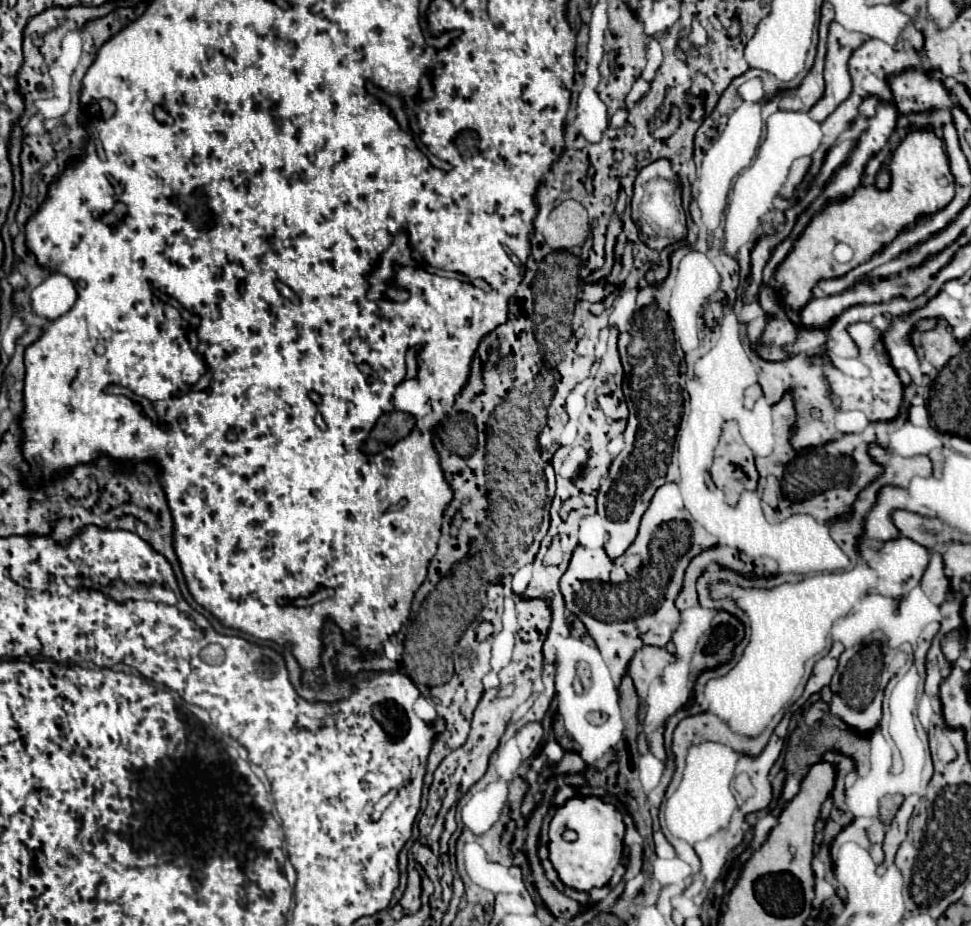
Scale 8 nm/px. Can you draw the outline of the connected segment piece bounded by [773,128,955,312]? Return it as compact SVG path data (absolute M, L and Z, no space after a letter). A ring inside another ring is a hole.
M913 128L895 148L887 170L891 172L889 190L881 192L875 186L859 186L851 198L827 206L805 228L791 254L775 272L773 288L783 294L779 300L785 308L799 312L813 298L813 286L819 280L841 278L855 266L867 262L879 250L883 250L883 246L893 242L899 232L913 228L919 218L943 210L955 196L955 178L949 168L949 158L943 148L943 140L937 138L935 132L919 132ZM837 242L845 242L853 248L853 258L847 264L841 264L833 258L833 248Z

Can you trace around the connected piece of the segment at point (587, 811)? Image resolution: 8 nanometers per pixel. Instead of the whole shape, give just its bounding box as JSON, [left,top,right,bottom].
[549,796,625,892]

